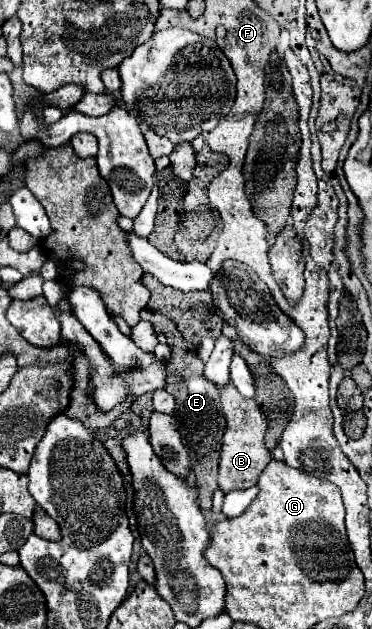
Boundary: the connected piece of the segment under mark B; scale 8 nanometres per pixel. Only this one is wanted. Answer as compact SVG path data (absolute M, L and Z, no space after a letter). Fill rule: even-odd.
M230 382L226 388L220 388L220 402L222 410L226 416L226 430L224 430L224 440L222 440L222 450L220 450L220 468L218 468L218 484L224 492L230 490L244 490L250 486L256 486L258 476L262 470L268 466L272 460L266 444L264 444L264 434L268 428L268 420L258 408L254 398L244 398Z

